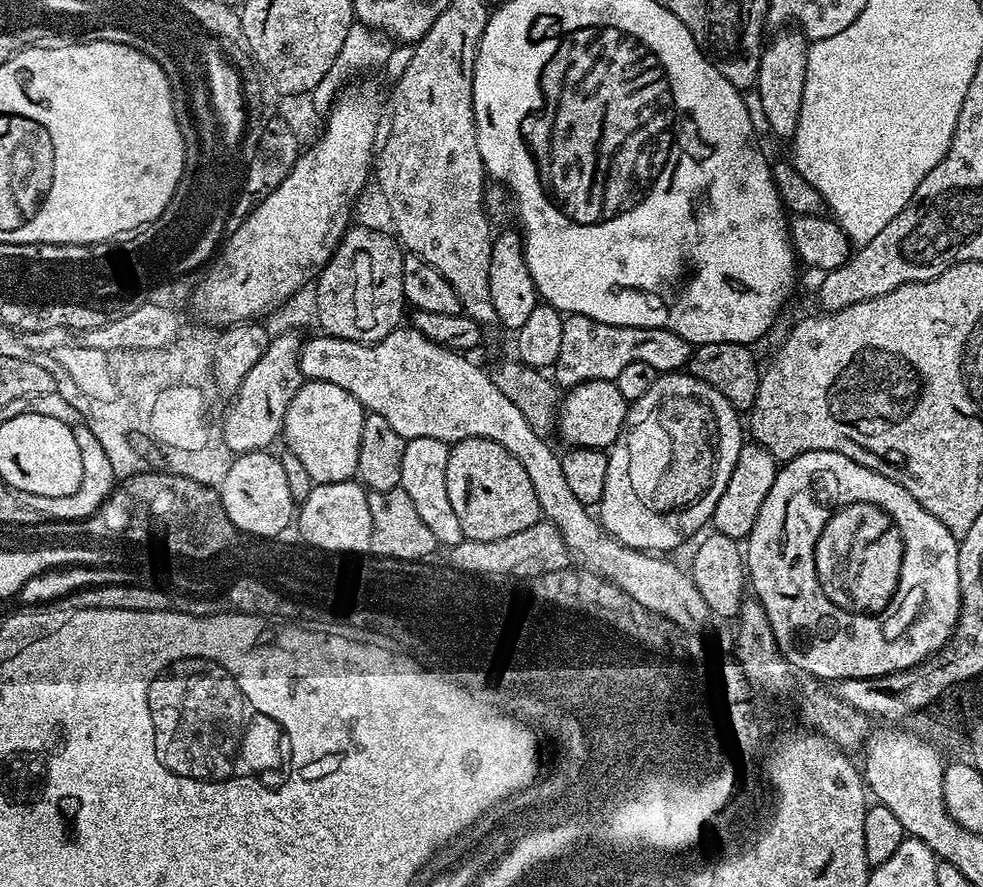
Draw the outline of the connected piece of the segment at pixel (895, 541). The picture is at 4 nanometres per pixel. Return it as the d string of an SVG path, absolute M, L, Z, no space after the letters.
M807 452L787 461L776 473L774 486L770 486L770 494L766 494L762 510L758 510L758 522L754 522L754 530L746 538L746 576L751 591L752 588L756 591L753 592L755 599L766 610L780 653L790 663L809 671L823 682L870 678L922 664L951 641L952 631L960 621L959 549L957 537L952 536L950 530L946 530L946 526L942 526L942 522L927 512L909 492L902 490L898 482L837 452Z

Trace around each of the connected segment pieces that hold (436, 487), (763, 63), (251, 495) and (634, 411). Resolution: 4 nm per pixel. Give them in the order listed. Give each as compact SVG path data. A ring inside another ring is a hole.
M414 438L405 443L402 454L400 487L406 490L406 494L410 494L422 522L426 522L427 528L434 533L437 545L440 546L451 546L465 540L462 526L454 514L454 506L450 506L450 494L446 494L446 462L449 447L449 444L438 438Z
M780 30L776 37L761 51L760 69L754 85L754 93L760 99L760 112L768 128L776 136L790 138L796 132L802 110L802 90L806 82L806 62L809 41L799 30ZM792 31L792 32L788 32Z
M271 451L239 453L226 474L226 479L218 489L226 514L237 529L254 536L278 538L293 523L296 501L290 494L286 474L279 457Z
M687 370L657 375L654 386L650 386L650 390L646 390L646 394L642 394L642 398L629 403L622 430L611 448L607 449L606 490L602 490L602 498L598 505L598 519L601 528L613 540L625 544L628 548L635 548L637 552L668 554L671 548L676 548L683 540L690 539L703 524L707 525L711 521L714 506L718 506L718 498L722 498L722 490L726 490L726 482L730 482L730 474L734 474L734 462L738 462L738 454L744 443L746 443L746 432L742 427L741 413L714 386L692 376Z

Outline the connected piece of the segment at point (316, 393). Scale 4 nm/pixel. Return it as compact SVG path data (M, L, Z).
M309 380L300 385L298 394L290 402L284 419L282 440L306 466L310 478L318 484L342 482L356 476L358 446L362 442L362 422L366 409L342 386L330 382Z

